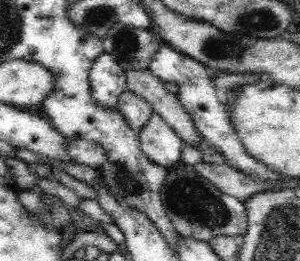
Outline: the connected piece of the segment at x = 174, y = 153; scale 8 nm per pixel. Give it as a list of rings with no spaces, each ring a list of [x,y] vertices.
[[[153,112],[141,128],[139,141],[145,156],[160,167],[170,168],[181,161],[183,140],[158,113]]]

